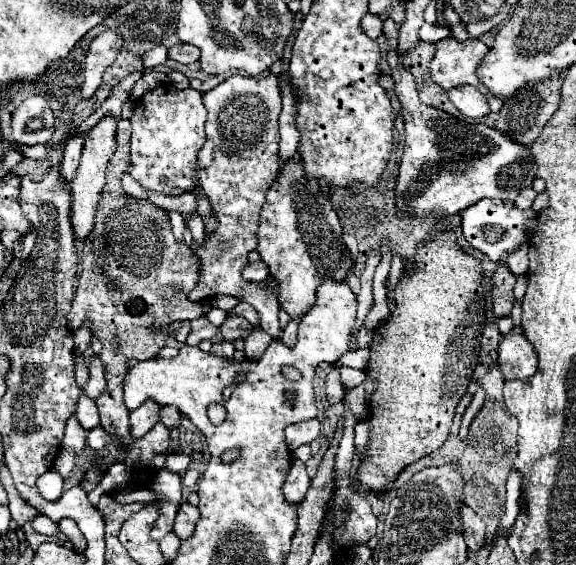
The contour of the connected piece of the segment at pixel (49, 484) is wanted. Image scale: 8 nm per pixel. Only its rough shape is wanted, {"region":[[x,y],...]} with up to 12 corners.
{"region":[[59,472],[39,476],[37,488],[45,500],[55,502],[64,492]]}

